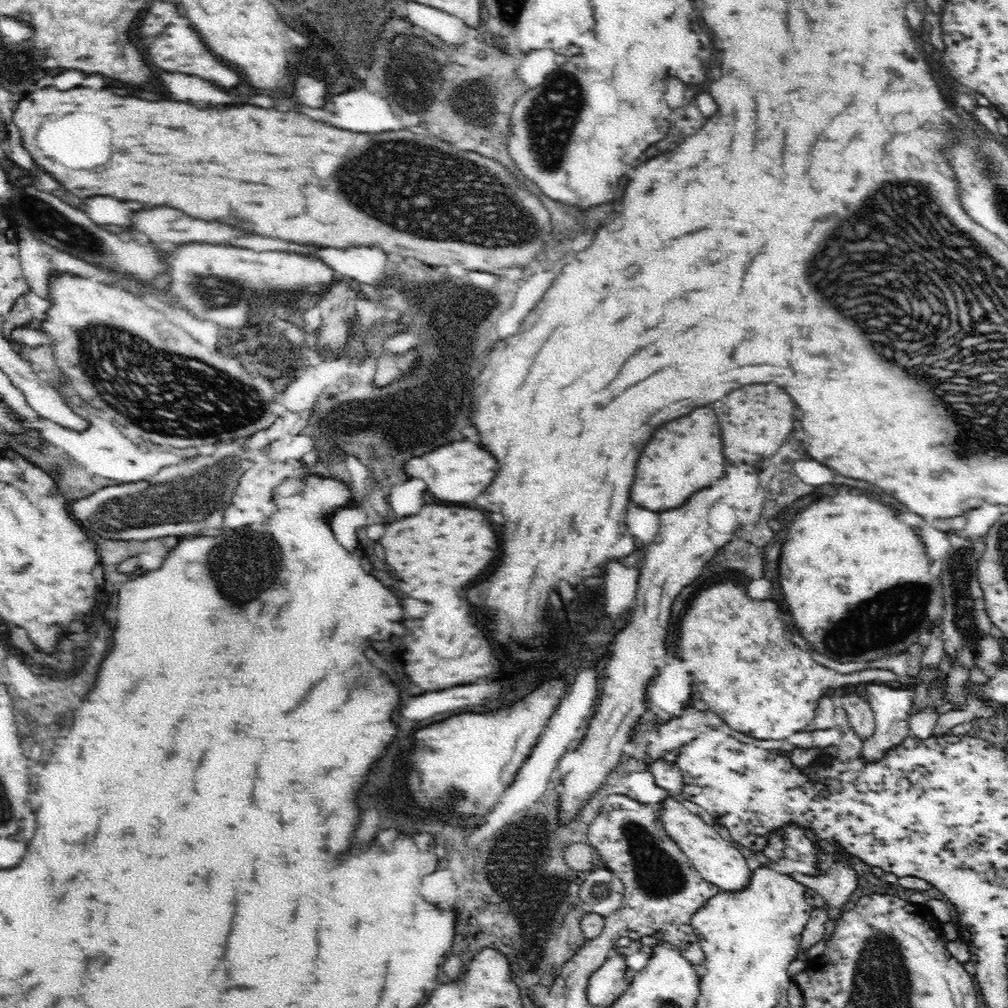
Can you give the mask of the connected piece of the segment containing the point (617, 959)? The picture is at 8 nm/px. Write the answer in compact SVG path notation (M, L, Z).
M623 955L607 958L587 980L586 998L593 1006L608 1006L624 992L626 961Z

